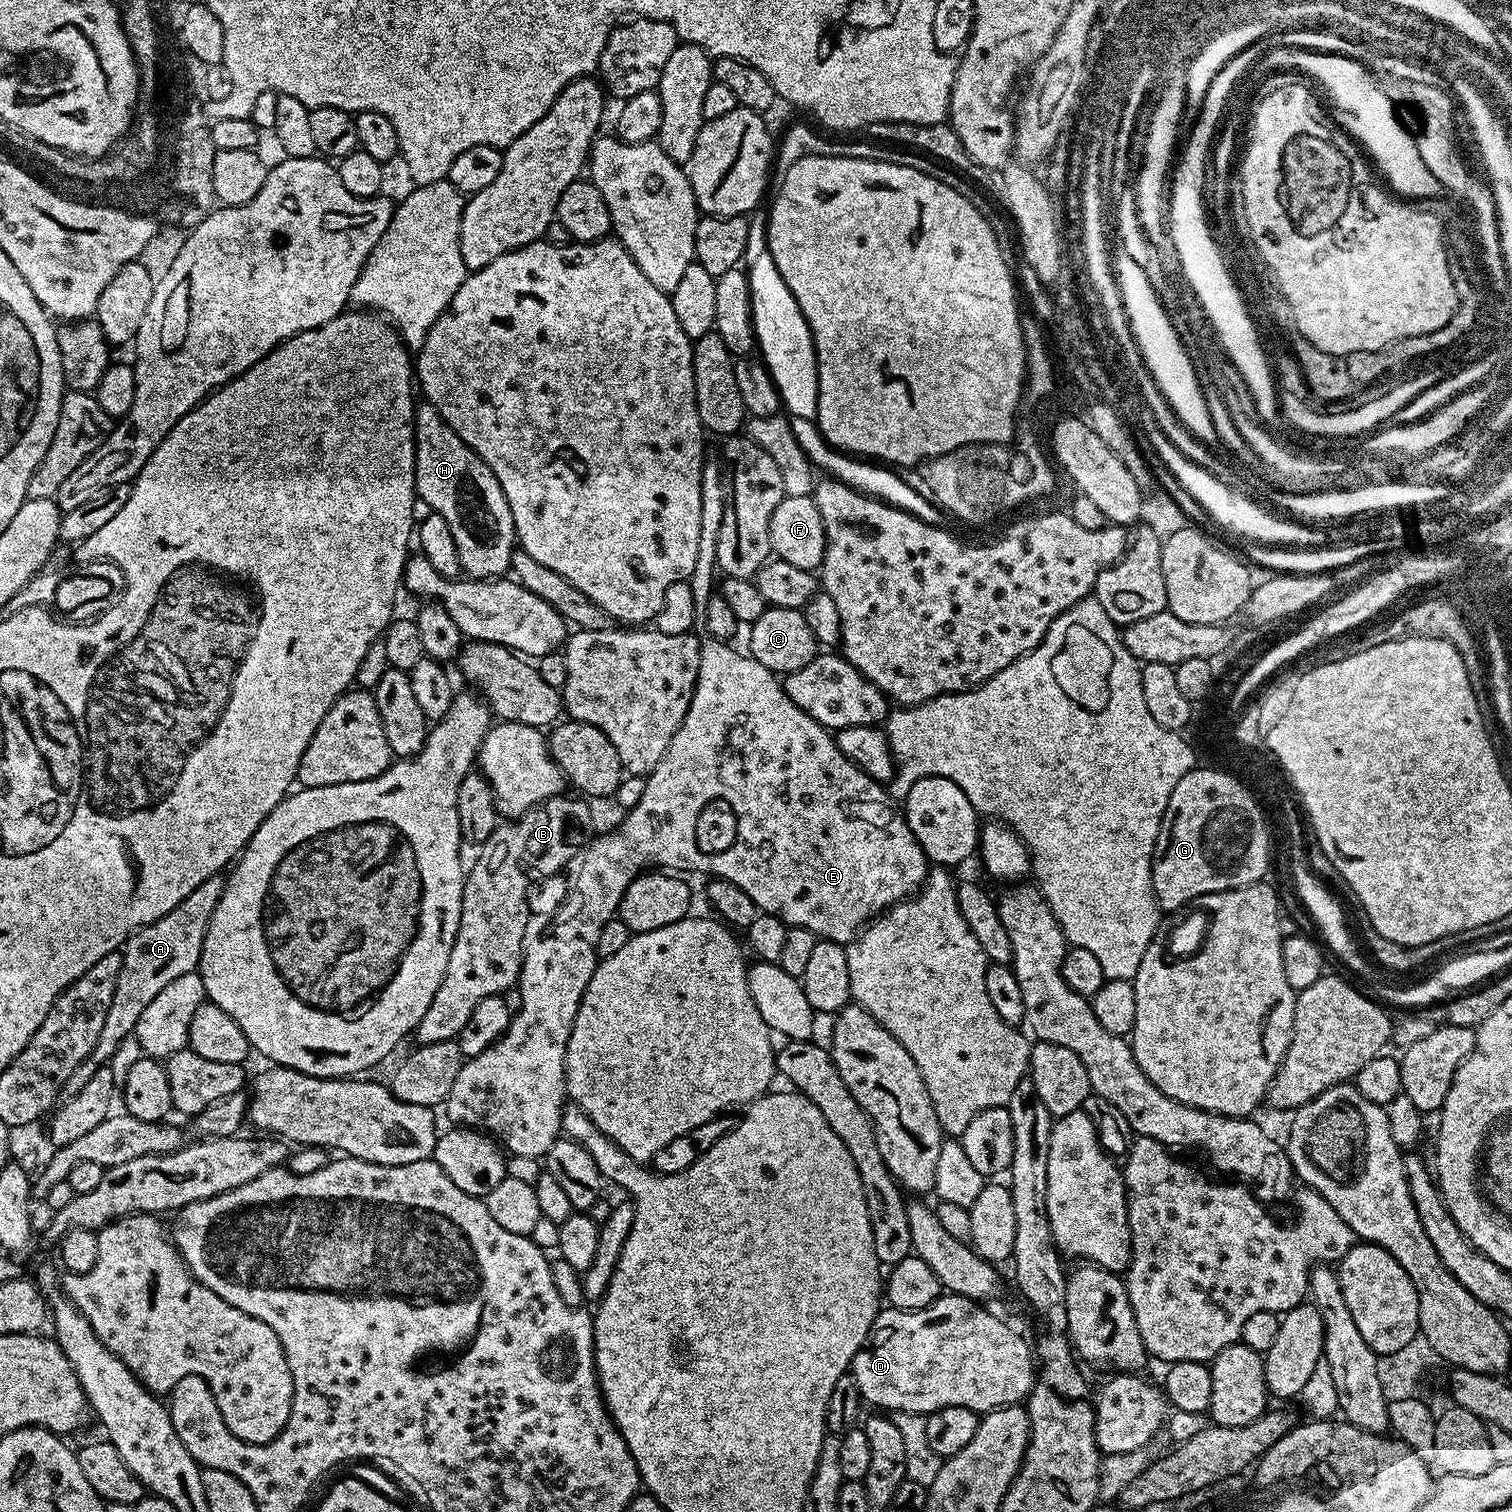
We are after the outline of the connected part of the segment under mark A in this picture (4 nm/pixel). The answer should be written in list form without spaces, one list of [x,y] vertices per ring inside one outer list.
[[[220,874],[206,878],[206,882],[202,882],[202,886],[194,886],[194,890],[190,890],[190,894],[186,894],[186,898],[182,898],[182,902],[170,910],[170,914],[162,914],[162,918],[142,926],[124,941],[120,952],[122,966],[118,970],[118,982],[114,986],[110,1010],[106,1010],[106,1022],[102,1022],[102,1034],[98,1034],[98,1042],[91,1057],[83,1060],[65,1082],[62,1089],[65,1097],[78,1094],[78,1090],[90,1082],[95,1072],[107,1065],[114,1050],[118,1050],[118,1042],[135,1033],[138,1018],[142,1018],[142,1010],[154,1002],[154,997],[165,986],[170,986],[174,978],[182,978],[182,974],[197,971],[204,935],[218,898],[222,898],[225,883],[225,877]]]

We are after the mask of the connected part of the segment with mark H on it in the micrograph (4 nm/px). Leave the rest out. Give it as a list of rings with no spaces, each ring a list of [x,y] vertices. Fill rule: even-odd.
[[[420,402],[416,405],[416,495],[419,499],[428,502],[432,511],[442,514],[442,518],[446,518],[446,526],[450,526],[450,534],[454,534],[454,544],[458,546],[460,567],[465,577],[473,580],[495,580],[503,577],[511,569],[512,554],[517,551],[518,541],[514,514],[510,514],[510,502],[506,502],[506,494],[502,494],[502,486],[498,482],[498,478],[494,478],[490,466],[486,466],[486,462],[482,462],[480,455],[470,446],[466,446],[466,442],[462,442],[462,438],[458,438],[455,430],[438,414],[436,407],[427,402]]]

